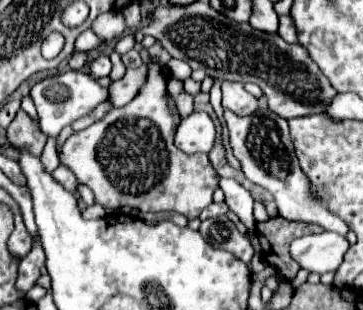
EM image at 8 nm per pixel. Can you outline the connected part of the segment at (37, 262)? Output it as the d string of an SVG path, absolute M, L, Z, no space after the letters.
M36 236L34 238L34 244L32 244L32 250L28 252L28 256L22 258L20 262L20 268L18 268L18 280L16 280L16 288L22 290L22 292L28 292L36 278L40 276L40 268L44 266L44 252L42 252L42 242L40 238Z

